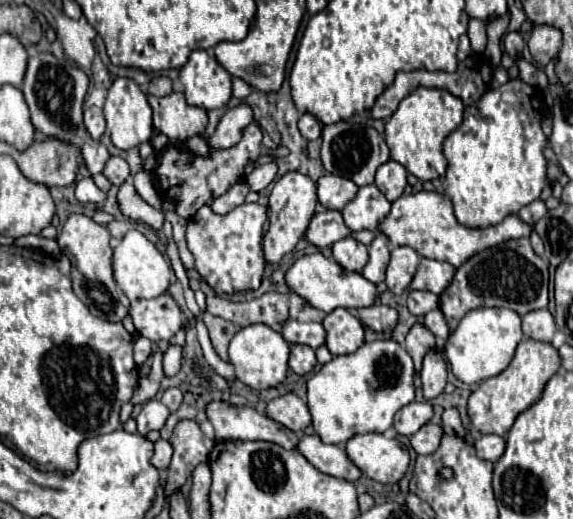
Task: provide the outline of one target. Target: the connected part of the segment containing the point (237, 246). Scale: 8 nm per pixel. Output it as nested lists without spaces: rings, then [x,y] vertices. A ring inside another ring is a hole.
[[[241,204],[227,214],[215,214],[211,206],[201,206],[187,224],[187,246],[195,258],[199,276],[217,294],[237,294],[257,290],[261,286],[265,260],[261,252],[263,224],[267,220],[267,208],[261,204]]]

